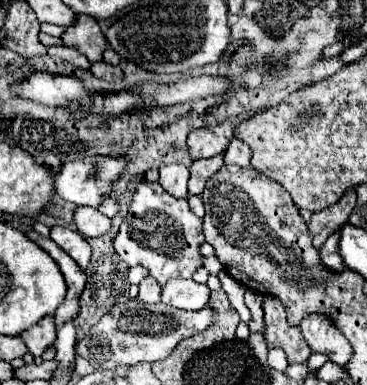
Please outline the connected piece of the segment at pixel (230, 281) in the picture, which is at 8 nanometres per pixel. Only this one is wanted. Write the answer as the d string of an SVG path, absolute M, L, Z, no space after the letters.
M222 270L222 272L218 274L218 278L220 278L222 288L224 288L224 292L228 294L232 306L238 310L240 320L242 320L242 322L250 322L250 312L248 312L248 308L246 308L246 304L244 304L244 292L246 292L246 286L240 284L240 282L236 282L226 270Z

